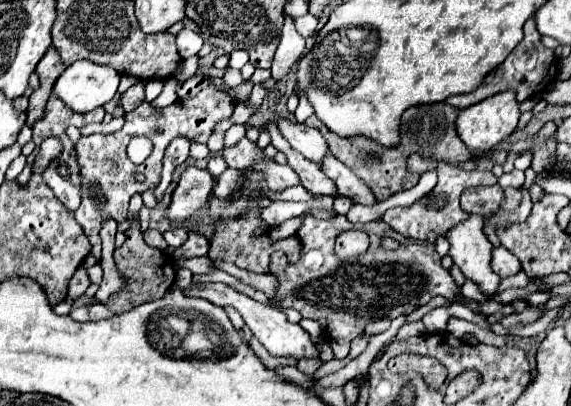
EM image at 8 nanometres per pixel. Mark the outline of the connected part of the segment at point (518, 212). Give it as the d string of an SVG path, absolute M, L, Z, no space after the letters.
M505 187L505 201L501 203L501 207L497 209L497 213L489 215L483 223L483 233L487 235L487 239L491 241L493 247L499 247L501 241L497 237L497 225L513 225L513 223L521 223L529 217L533 207L533 201L529 197L529 191L525 187Z

